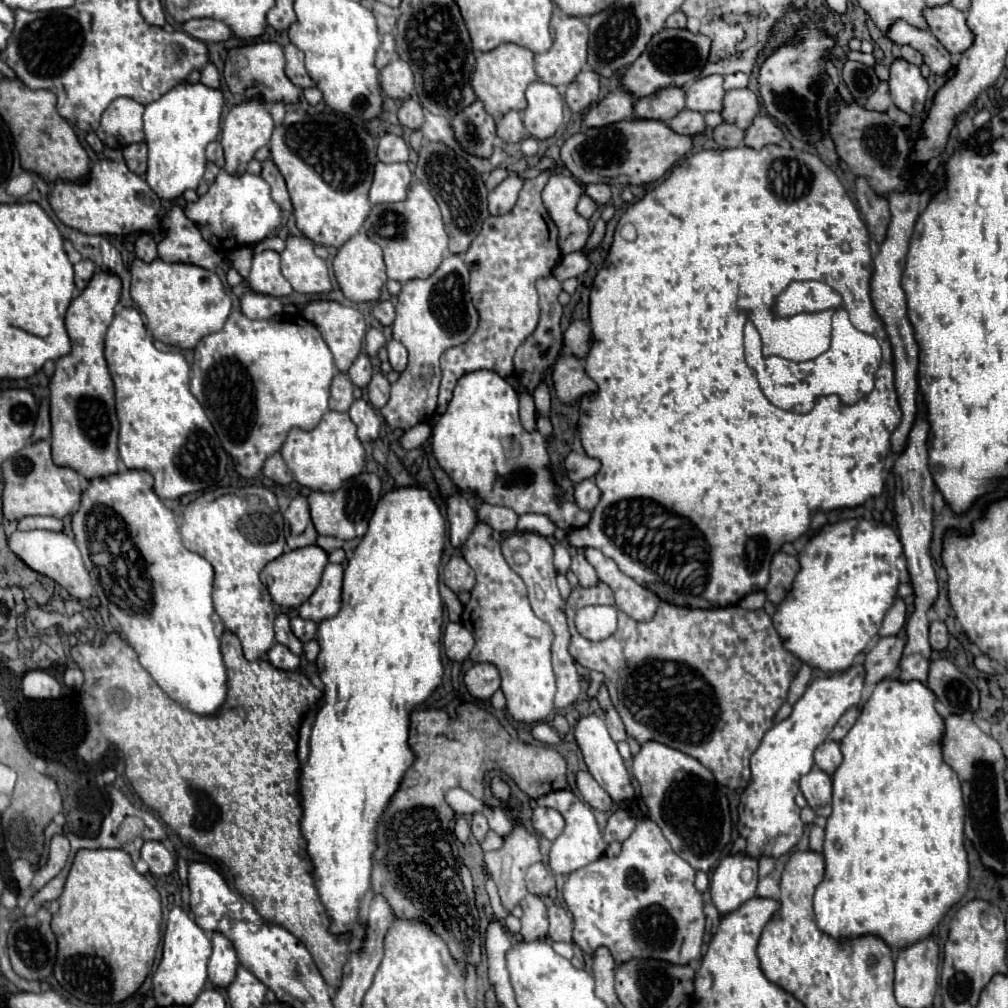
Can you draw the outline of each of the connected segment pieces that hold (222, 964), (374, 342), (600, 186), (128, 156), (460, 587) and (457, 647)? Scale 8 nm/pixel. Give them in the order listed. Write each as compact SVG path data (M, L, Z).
M214 933L212 955L208 961L208 979L216 987L228 987L236 975L236 967L238 957L232 943L222 933Z
M368 329L366 333L366 353L370 357L378 357L378 349L384 345L384 335L380 329Z
M590 183L586 187L586 193L598 203L598 205L606 205L612 197L612 191L610 191L610 185L608 183Z
M142 141L142 143L132 143L132 145L124 147L124 161L130 171L144 177L144 173L146 173L146 143Z
M454 555L446 567L444 567L444 583L454 591L454 593L460 593L460 591L470 591L474 585L476 585L476 577L474 577L474 571L472 567L458 555Z
M448 623L444 631L444 651L452 661L464 661L474 647L474 635L462 623Z

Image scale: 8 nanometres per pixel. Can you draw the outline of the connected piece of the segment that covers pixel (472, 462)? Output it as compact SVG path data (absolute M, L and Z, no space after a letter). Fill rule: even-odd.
M480 369L480 371L470 371L462 375L456 383L454 397L448 403L446 413L436 415L428 425L432 429L432 447L440 467L450 475L454 485L464 495L478 493L486 503L510 507L518 515L544 513L562 529L578 529L590 521L590 513L580 511L576 503L568 503L568 501L564 501L562 505L556 503L558 489L550 483L550 473L546 471L546 467L550 465L546 443L538 431L534 433L524 431L518 417L518 395L514 387L508 385L498 373Z

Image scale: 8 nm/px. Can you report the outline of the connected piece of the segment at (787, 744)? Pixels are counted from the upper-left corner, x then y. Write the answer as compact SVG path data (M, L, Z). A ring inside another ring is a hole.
M856 661L848 671L840 675L814 679L802 699L794 705L792 715L784 721L774 723L772 729L764 735L760 747L750 759L752 783L742 793L738 805L738 831L748 841L746 853L750 857L770 855L772 859L778 859L780 855L788 853L802 837L804 823L800 821L800 807L794 803L798 781L812 769L814 749L826 741L838 719L850 707L858 707L862 703L864 675L866 671L862 661Z

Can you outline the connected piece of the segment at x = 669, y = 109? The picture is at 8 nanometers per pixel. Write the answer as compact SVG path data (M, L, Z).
M678 87L662 89L650 97L636 99L634 119L660 119L668 121L684 109L684 93Z

